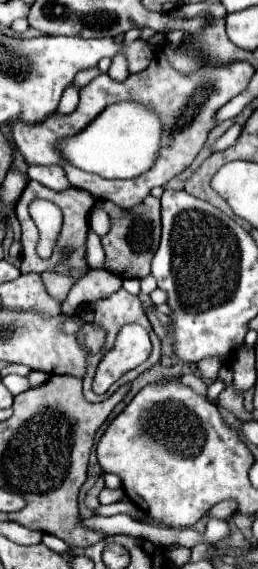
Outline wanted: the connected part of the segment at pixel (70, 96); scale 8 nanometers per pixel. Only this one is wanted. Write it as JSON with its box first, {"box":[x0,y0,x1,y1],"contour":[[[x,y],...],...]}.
{"box":[58,86,78,114],"contour":[[[68,86],[62,100],[60,100],[60,106],[58,106],[58,114],[72,114],[78,106],[78,90],[74,86]]]}

